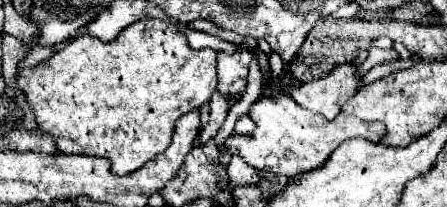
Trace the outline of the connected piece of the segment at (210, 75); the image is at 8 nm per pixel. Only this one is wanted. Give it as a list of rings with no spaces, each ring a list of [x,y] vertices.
[[[146,19],[126,27],[110,43],[102,43],[88,33],[72,37],[48,61],[18,69],[16,85],[26,95],[36,125],[54,137],[58,153],[106,157],[112,163],[112,173],[122,177],[166,151],[178,117],[210,101],[218,85],[216,51],[194,51],[186,47],[186,39],[176,27],[158,19]]]

